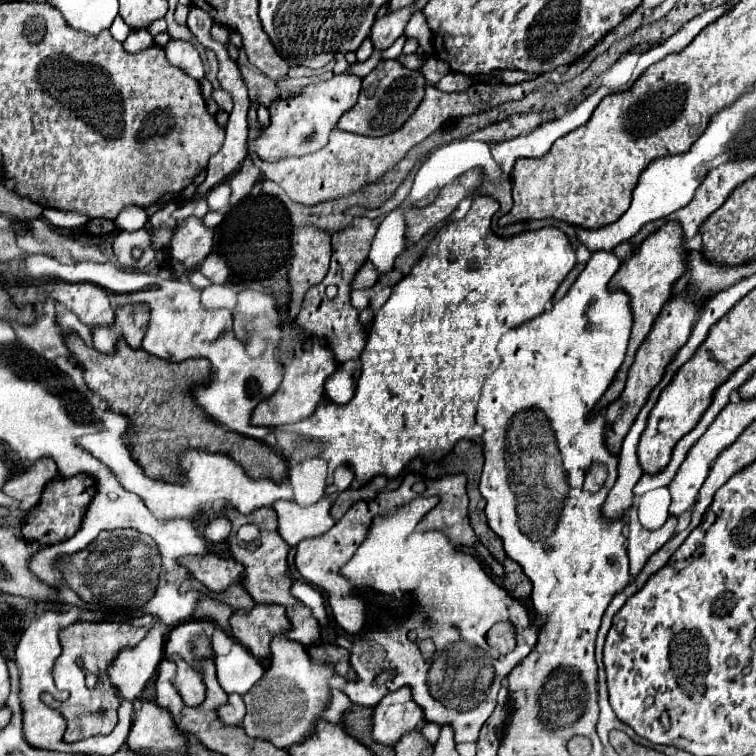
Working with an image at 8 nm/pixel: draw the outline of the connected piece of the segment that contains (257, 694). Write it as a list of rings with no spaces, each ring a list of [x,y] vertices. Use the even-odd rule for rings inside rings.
[[[274,636],[270,650],[270,668],[252,686],[252,690],[244,694],[246,716],[242,724],[248,736],[268,740],[274,746],[288,750],[292,744],[312,736],[314,726],[320,720],[320,712],[328,708],[328,678],[334,674],[334,668],[326,662],[314,662],[300,642],[288,640],[286,636]]]

